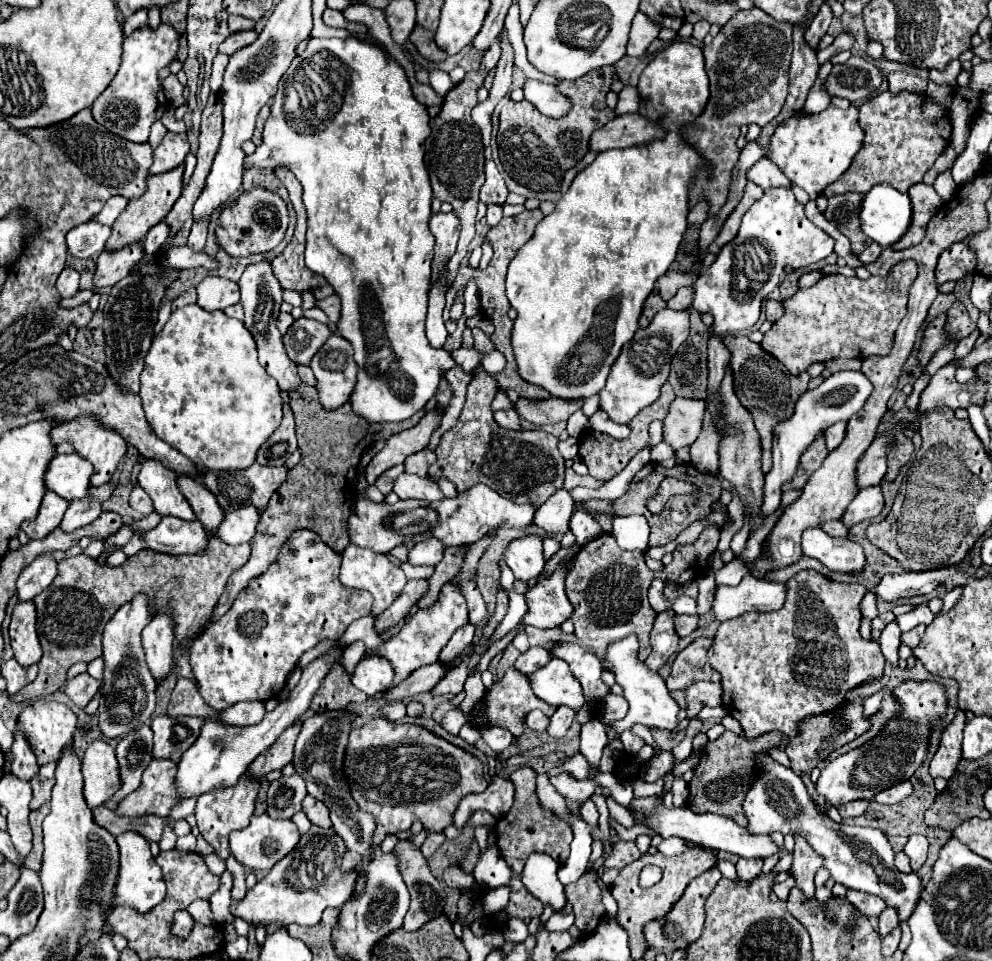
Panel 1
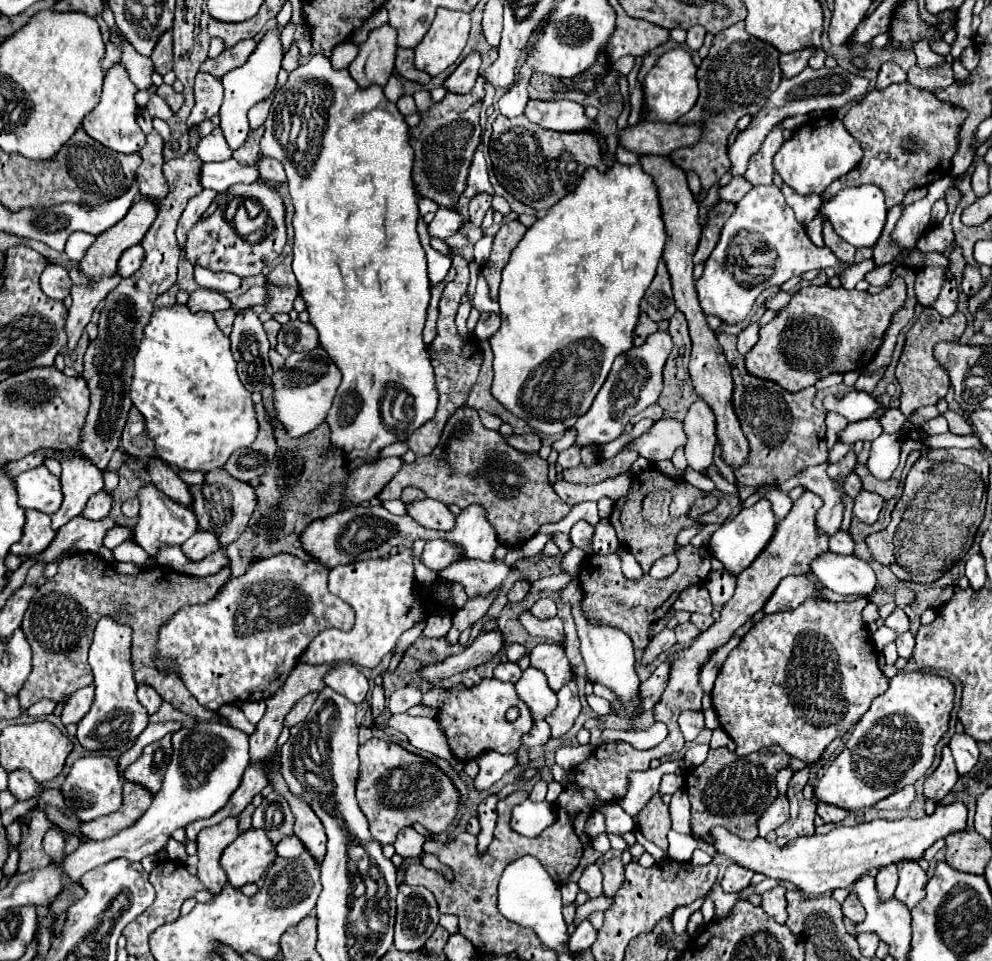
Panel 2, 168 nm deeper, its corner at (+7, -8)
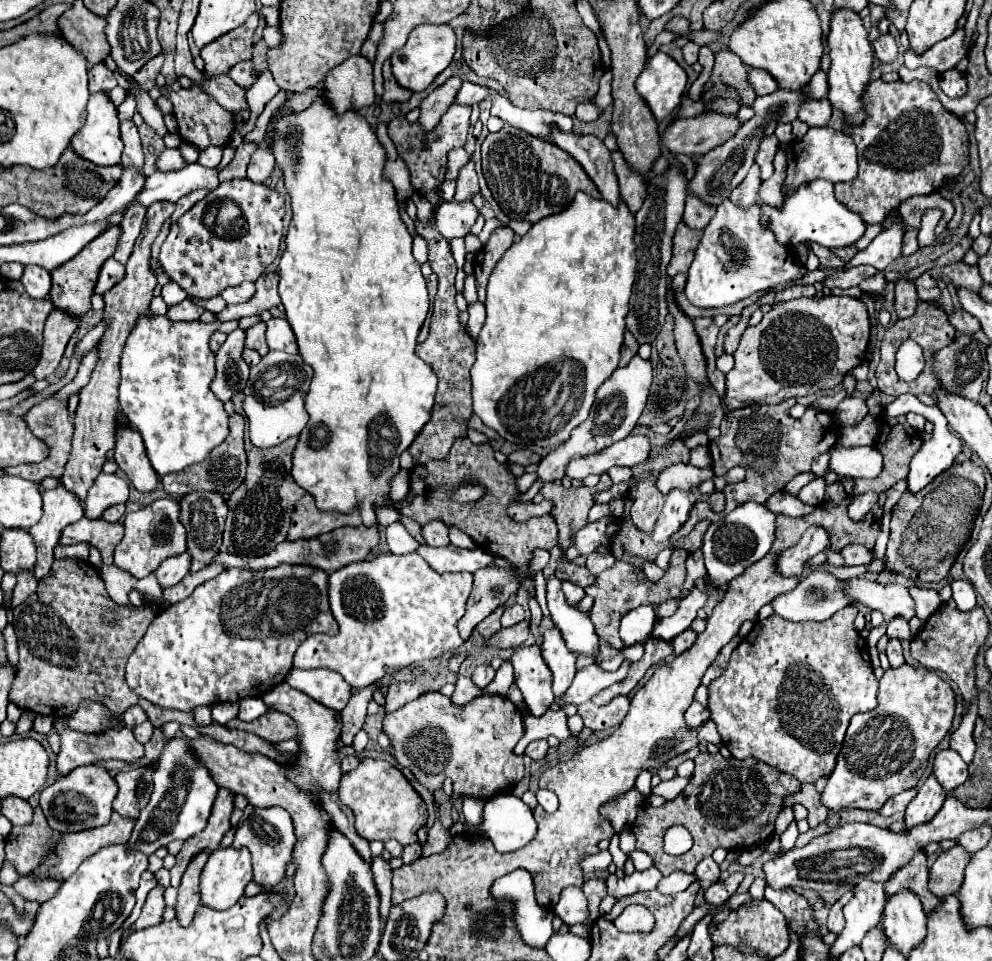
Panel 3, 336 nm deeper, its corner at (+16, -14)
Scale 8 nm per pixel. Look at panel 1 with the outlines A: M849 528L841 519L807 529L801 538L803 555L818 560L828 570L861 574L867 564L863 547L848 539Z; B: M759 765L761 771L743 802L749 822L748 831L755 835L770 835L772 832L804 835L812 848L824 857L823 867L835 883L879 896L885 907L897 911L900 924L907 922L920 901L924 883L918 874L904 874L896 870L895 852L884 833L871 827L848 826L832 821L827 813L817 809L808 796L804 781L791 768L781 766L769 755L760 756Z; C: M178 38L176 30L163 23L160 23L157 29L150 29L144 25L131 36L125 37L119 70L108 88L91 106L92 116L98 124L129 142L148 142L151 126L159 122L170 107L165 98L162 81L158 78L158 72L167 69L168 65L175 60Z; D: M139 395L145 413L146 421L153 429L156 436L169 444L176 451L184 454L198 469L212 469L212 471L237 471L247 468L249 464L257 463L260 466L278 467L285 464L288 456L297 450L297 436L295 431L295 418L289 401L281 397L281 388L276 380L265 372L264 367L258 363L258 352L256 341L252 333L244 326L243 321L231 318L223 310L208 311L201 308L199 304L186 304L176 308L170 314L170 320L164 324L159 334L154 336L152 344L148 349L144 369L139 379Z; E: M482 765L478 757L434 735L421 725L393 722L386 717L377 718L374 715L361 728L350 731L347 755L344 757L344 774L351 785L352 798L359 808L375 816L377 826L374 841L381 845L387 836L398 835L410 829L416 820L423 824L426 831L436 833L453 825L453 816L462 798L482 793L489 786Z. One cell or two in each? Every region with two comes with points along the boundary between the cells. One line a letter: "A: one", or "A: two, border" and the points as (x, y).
A: two, border (821, 526), (829, 535), (847, 539)
B: one
C: one
D: two, border (284, 400), (282, 402), (282, 416), (279, 426), (256, 449), (255, 462)
E: one

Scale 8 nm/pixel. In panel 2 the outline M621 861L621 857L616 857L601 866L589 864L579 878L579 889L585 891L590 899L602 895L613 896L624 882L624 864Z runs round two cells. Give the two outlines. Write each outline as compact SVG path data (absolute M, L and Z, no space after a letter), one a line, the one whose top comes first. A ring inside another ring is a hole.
M621 857L611 858L600 866L603 873L603 892L606 897L613 896L624 882L624 864Z
M592 863L588 867L585 867L578 883L579 889L585 891L590 899L604 895L603 873L601 872L599 864Z

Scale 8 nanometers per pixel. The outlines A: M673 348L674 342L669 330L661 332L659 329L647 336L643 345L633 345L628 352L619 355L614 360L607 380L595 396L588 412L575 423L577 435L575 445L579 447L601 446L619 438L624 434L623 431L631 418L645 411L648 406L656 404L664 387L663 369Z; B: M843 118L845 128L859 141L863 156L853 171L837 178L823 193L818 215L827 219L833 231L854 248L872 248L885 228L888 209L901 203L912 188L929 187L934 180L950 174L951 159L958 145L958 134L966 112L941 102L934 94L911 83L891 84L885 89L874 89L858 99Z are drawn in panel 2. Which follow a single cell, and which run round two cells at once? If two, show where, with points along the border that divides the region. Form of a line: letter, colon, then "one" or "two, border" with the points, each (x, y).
A: one
B: two, border (822, 201), (844, 187), (869, 182), (874, 183), (883, 193), (888, 208)

